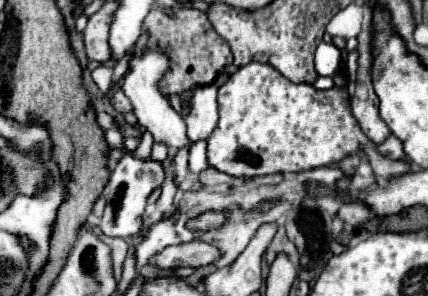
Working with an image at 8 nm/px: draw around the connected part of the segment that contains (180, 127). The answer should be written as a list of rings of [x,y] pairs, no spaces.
[[[143,50],[143,54],[133,56],[133,60],[129,64],[129,72],[125,74],[125,82],[123,82],[123,92],[135,108],[135,116],[139,120],[139,126],[149,130],[153,134],[153,140],[165,142],[171,150],[179,150],[179,148],[189,144],[187,134],[185,134],[185,120],[171,108],[169,98],[163,96],[157,88],[157,82],[167,72],[167,68],[169,68],[169,60],[165,54]]]

